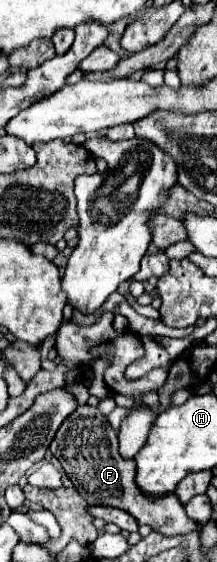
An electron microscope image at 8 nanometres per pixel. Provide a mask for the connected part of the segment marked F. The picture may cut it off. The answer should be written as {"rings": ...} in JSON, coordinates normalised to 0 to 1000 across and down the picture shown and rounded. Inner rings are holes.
{"rings":[[[364,721],[281,753],[226,799],[272,817],[290,838],[410,899],[502,899],[567,906],[604,913],[641,934],[687,934],[705,945],[751,952],[834,952],[926,941],[908,927],[880,927],[853,916],[853,906],[834,902],[806,877],[696,884],[641,870],[622,859],[622,820],[558,813],[539,770],[512,763],[493,742],[447,724]]]}

